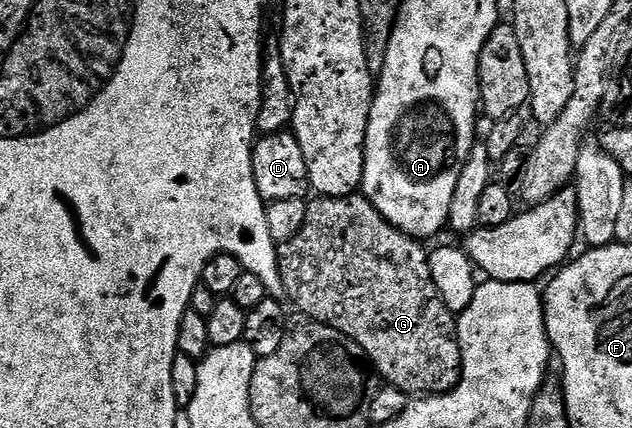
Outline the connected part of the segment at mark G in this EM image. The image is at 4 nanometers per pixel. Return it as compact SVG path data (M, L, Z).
M360 192L352 193L349 197L318 196L313 200L317 201L308 202L307 219L303 219L303 227L299 227L299 233L277 246L277 266L283 279L285 297L293 300L294 307L298 309L296 312L319 323L327 323L335 327L335 331L347 335L347 339L359 343L359 347L373 362L374 370L384 384L399 387L399 391L410 395L436 395L454 389L461 377L461 344L457 338L457 317L447 307L447 303L443 303L435 287L435 279L431 279L429 253L421 246L424 244L418 238L409 237L391 223L387 223L387 219L383 219L383 215L379 215L379 211L375 211L375 207Z

